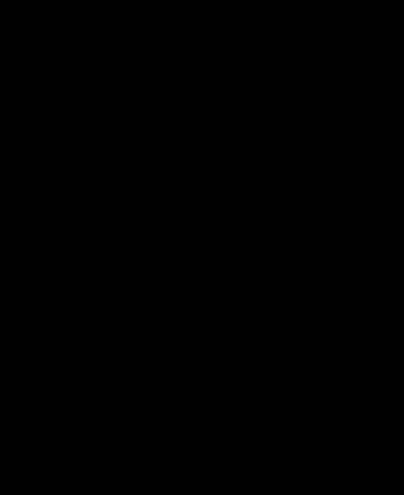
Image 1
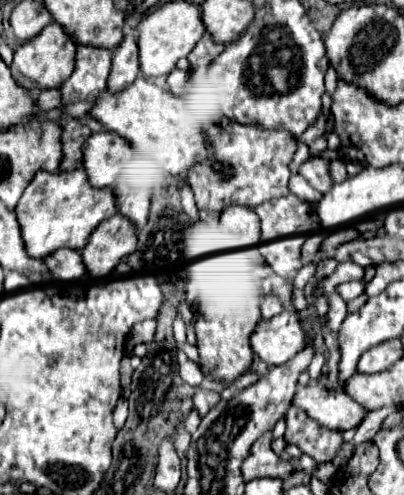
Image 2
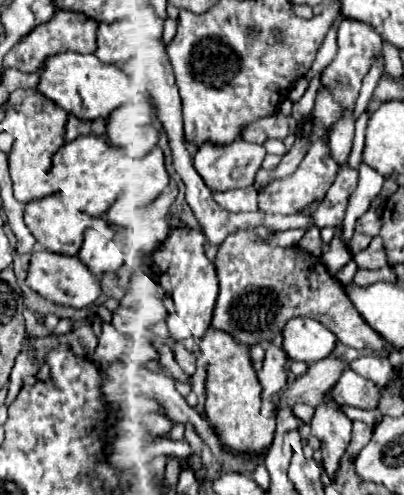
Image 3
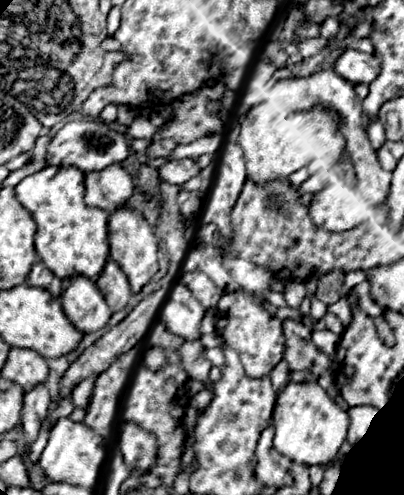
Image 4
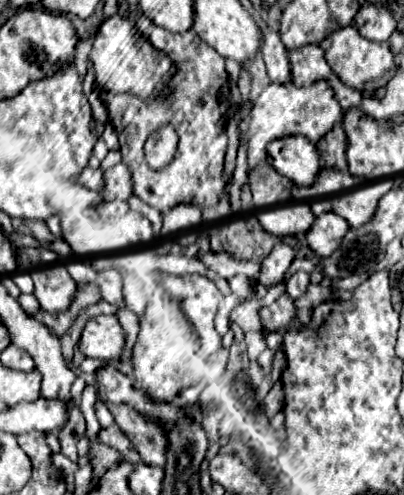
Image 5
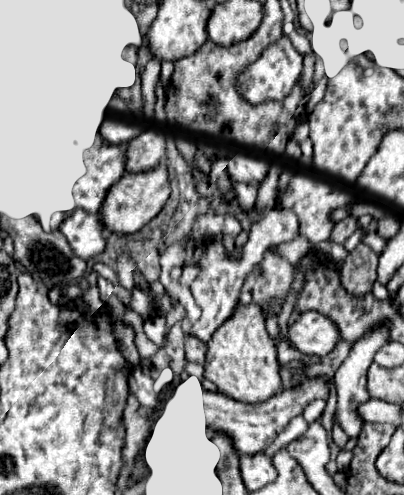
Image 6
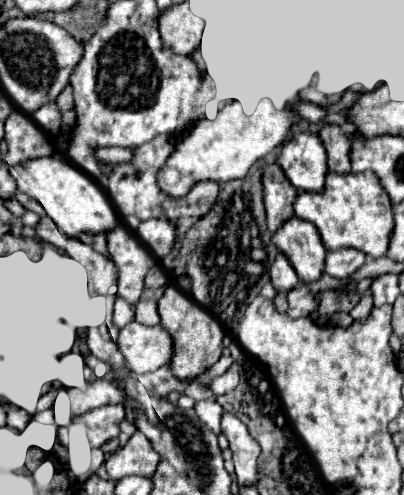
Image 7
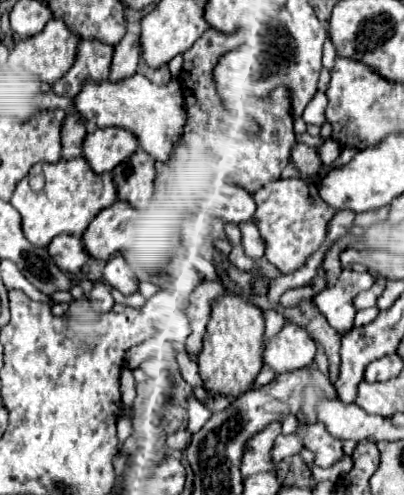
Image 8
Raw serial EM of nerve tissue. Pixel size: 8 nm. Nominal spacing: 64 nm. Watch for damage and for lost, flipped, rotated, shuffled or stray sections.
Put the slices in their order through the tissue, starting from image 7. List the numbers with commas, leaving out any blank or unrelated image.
7, 2, 8, 5, 6, 4, 3

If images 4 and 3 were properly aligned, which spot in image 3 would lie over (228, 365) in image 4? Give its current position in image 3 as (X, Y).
(298, 151)

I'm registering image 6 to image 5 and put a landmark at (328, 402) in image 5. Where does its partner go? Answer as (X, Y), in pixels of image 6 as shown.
(88, 390)

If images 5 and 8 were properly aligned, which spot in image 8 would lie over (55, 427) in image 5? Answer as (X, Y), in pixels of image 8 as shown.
(343, 438)

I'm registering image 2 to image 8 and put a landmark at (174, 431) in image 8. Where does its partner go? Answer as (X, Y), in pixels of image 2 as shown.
(171, 429)

